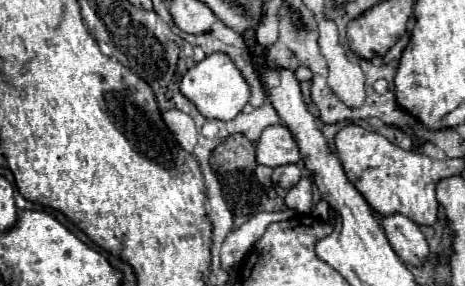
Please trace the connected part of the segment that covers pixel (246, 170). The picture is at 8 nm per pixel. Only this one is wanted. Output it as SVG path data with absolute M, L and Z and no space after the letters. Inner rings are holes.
M232 134L228 136L228 140L224 144L220 144L210 158L210 164L214 168L214 172L218 174L218 180L222 184L222 192L226 198L228 208L236 214L256 214L258 206L260 206L260 198L262 198L262 188L254 176L254 168L256 164L256 146L244 136L244 134Z

